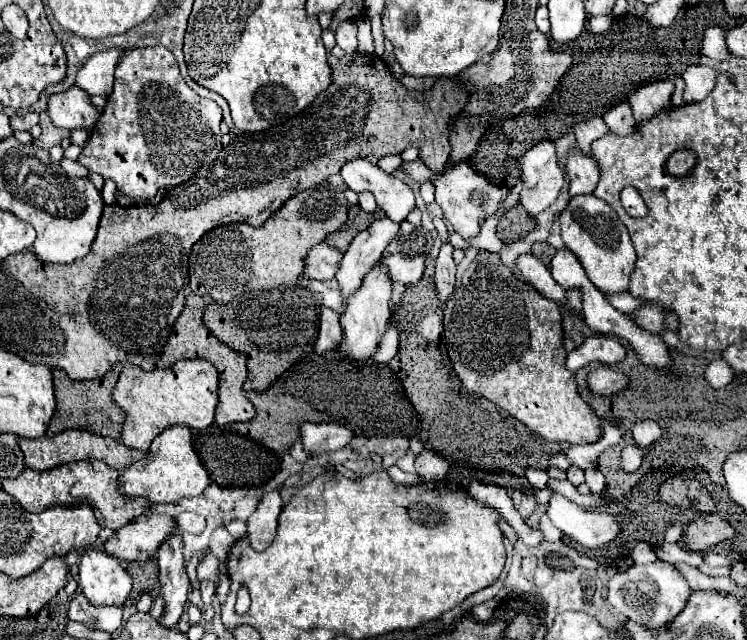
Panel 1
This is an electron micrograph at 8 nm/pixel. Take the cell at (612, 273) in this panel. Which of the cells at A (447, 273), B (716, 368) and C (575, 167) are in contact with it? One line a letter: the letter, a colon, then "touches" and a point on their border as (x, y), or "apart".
A: apart
B: apart
C: touches (581, 194)

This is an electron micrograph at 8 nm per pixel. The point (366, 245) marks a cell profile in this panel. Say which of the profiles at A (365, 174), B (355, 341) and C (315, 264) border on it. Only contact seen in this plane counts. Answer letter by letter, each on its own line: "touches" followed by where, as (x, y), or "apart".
A: touches (391, 219)
B: touches (363, 277)
C: touches (340, 265)

